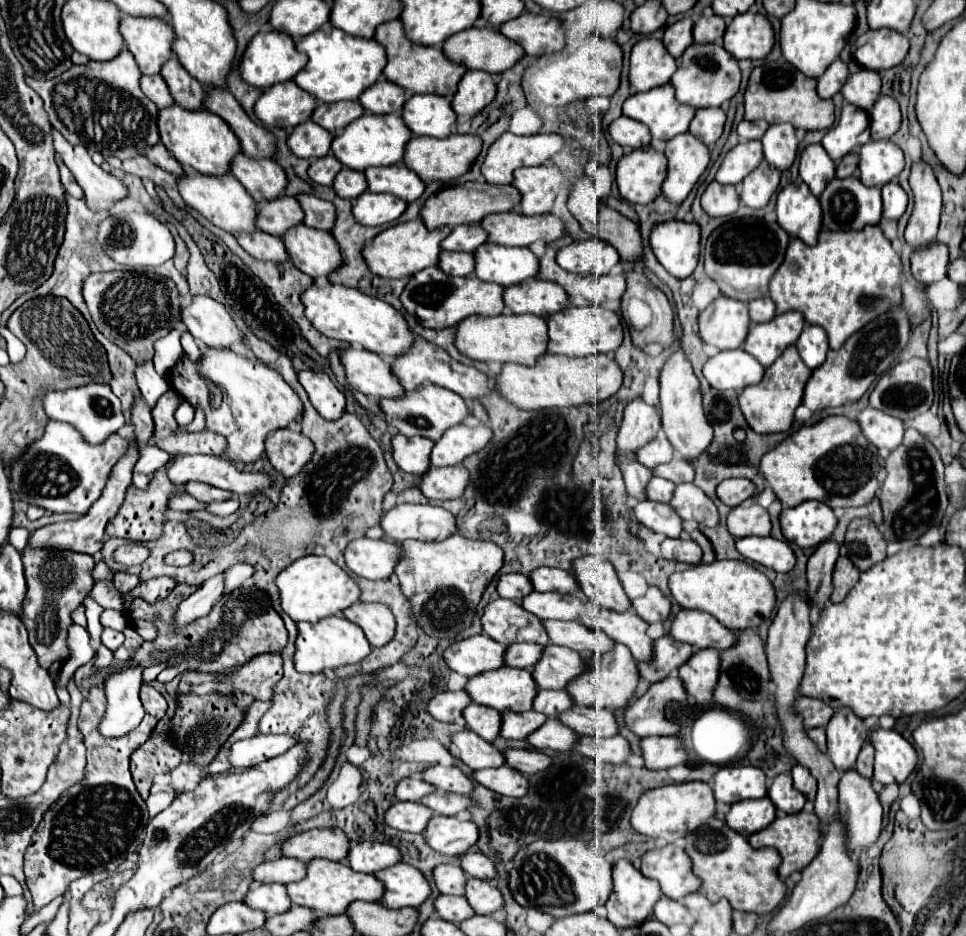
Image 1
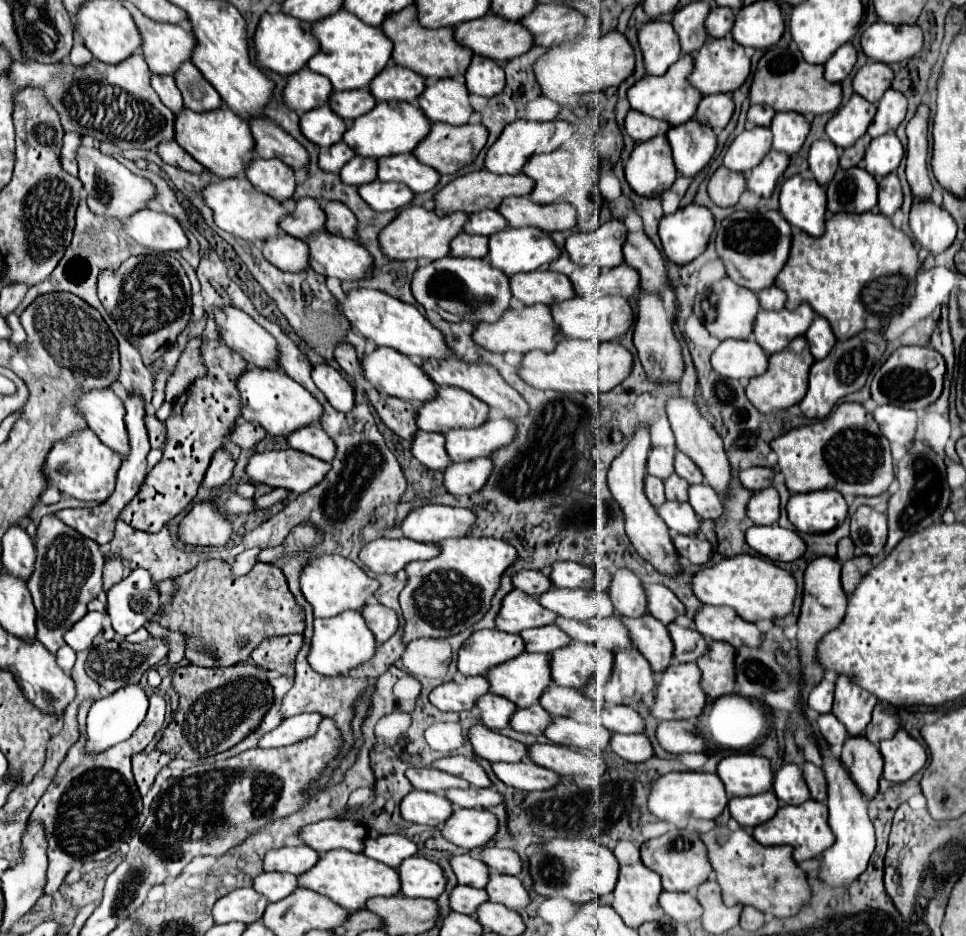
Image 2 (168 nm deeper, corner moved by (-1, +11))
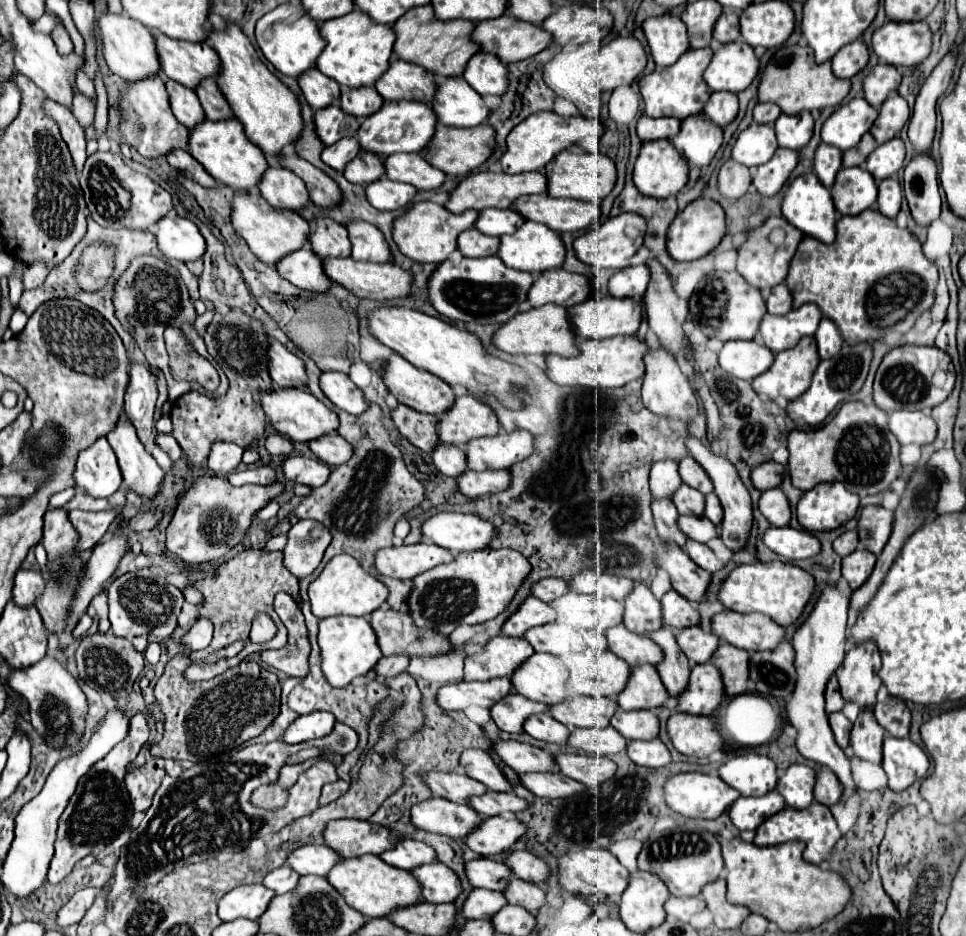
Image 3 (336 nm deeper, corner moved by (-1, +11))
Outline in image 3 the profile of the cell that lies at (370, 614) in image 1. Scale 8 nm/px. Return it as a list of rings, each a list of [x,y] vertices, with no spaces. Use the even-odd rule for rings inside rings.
[[[378,608],[378,610],[374,610],[370,614],[370,624],[372,624],[372,628],[374,628],[376,636],[378,636],[378,646],[380,646],[384,656],[404,654],[408,658],[416,658],[416,656],[424,656],[424,654],[440,656],[440,654],[454,652],[454,646],[452,646],[448,636],[436,634],[436,630],[420,630],[420,628],[416,628],[410,614],[396,612],[392,608]]]

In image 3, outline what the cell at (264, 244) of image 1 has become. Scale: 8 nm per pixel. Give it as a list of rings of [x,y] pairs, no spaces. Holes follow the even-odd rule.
[[[302,248],[294,254],[288,254],[284,260],[276,264],[282,278],[290,280],[294,286],[314,292],[314,294],[326,294],[332,288],[330,278],[324,274],[322,260],[310,250]]]

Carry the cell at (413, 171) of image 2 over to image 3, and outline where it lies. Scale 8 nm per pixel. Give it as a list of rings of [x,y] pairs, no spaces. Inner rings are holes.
[[[392,154],[386,158],[386,176],[390,180],[406,182],[418,190],[440,188],[446,180],[446,174],[426,162],[420,154]]]

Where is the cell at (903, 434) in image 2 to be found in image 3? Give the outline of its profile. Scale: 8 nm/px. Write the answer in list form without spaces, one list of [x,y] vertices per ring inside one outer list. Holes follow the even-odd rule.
[[[898,410],[890,414],[890,430],[900,444],[932,444],[936,440],[936,422],[924,412]]]

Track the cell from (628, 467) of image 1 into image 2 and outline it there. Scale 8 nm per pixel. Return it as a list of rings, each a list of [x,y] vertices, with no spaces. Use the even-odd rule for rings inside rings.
[[[646,474],[644,478],[644,492],[646,492],[646,498],[654,504],[654,506],[660,506],[666,496],[664,496],[664,484],[660,478],[652,476],[652,474]]]

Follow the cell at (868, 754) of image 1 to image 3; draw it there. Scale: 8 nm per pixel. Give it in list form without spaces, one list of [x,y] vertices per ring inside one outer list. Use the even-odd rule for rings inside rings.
[[[890,696],[888,700],[878,702],[874,706],[874,716],[886,728],[886,732],[890,736],[896,736],[896,738],[906,738],[908,736],[912,714],[910,714],[904,700]]]

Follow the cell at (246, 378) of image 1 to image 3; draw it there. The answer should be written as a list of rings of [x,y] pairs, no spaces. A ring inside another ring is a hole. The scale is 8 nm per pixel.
[[[276,388],[272,392],[264,392],[264,394],[260,394],[260,402],[262,402],[262,408],[264,408],[268,420],[276,428],[276,432],[280,432],[282,436],[286,436],[292,442],[310,442],[310,440],[322,438],[322,436],[334,432],[340,424],[336,412],[332,412],[318,398],[314,398],[310,392],[306,392],[302,388],[286,388],[286,390]]]

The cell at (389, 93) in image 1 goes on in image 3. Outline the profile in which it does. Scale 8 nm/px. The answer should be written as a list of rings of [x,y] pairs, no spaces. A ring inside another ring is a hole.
[[[394,58],[374,88],[384,100],[424,100],[424,104],[432,104],[436,80],[426,68]]]

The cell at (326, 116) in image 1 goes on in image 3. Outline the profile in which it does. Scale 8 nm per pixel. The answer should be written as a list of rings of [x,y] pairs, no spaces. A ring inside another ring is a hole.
[[[360,88],[360,90],[342,90],[340,106],[346,114],[352,114],[356,118],[370,116],[376,110],[380,110],[384,104],[384,98],[374,88]]]

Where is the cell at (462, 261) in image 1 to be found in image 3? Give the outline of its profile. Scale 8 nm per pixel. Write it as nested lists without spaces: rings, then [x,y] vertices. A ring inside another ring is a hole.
[[[476,228],[464,230],[464,232],[458,236],[458,250],[460,250],[464,256],[472,256],[472,258],[496,254],[498,244],[500,244],[500,240],[498,240],[496,236],[480,234],[480,230],[476,230]]]

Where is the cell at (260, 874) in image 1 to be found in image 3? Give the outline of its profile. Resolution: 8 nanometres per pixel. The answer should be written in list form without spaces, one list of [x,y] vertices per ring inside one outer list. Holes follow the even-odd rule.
[[[306,844],[306,846],[300,846],[298,850],[290,852],[286,864],[292,866],[298,874],[326,876],[332,870],[332,866],[336,866],[340,860],[342,860],[342,856],[326,844],[322,844],[322,846]]]

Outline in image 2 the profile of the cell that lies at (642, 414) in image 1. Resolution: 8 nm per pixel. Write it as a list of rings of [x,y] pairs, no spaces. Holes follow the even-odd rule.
[[[640,424],[636,428],[636,432],[632,434],[630,442],[626,444],[626,448],[622,450],[622,454],[618,458],[614,458],[610,470],[608,470],[608,486],[610,492],[614,496],[614,500],[620,504],[622,514],[624,514],[624,524],[626,524],[626,534],[630,538],[630,542],[634,544],[636,552],[648,560],[650,564],[654,564],[656,570],[674,576],[680,572],[680,568],[676,566],[676,550],[674,544],[670,540],[668,534],[668,526],[664,524],[664,520],[656,514],[654,506],[648,502],[648,498],[644,496],[644,476],[646,476],[646,456],[650,452],[650,430],[646,424]]]

